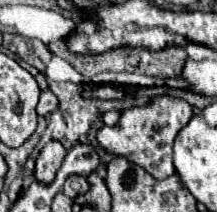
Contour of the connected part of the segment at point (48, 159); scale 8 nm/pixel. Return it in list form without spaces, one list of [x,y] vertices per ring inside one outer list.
[[[59,141],[47,143],[35,161],[35,179],[41,183],[53,181],[53,177],[55,177],[57,169],[61,167],[61,161],[65,159],[65,155],[67,155],[67,151]]]

